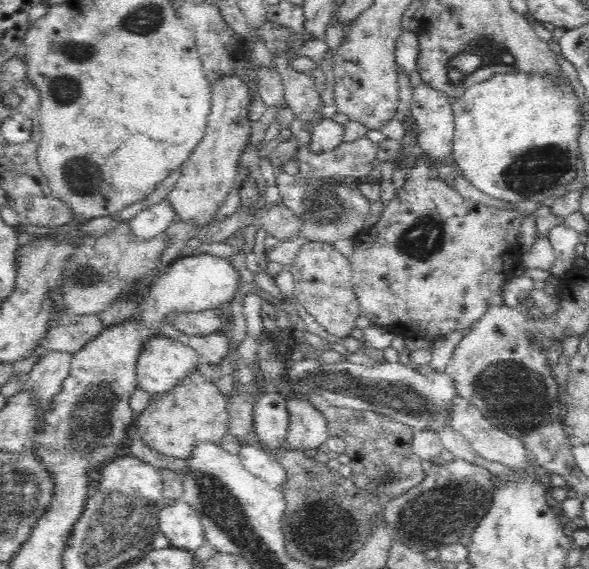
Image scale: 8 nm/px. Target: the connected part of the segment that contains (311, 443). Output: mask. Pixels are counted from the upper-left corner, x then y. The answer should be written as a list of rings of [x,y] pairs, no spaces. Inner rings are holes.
[[[294,396],[288,398],[287,404],[290,410],[290,429],[285,441],[292,451],[318,449],[327,443],[330,436],[326,420],[308,399]]]

